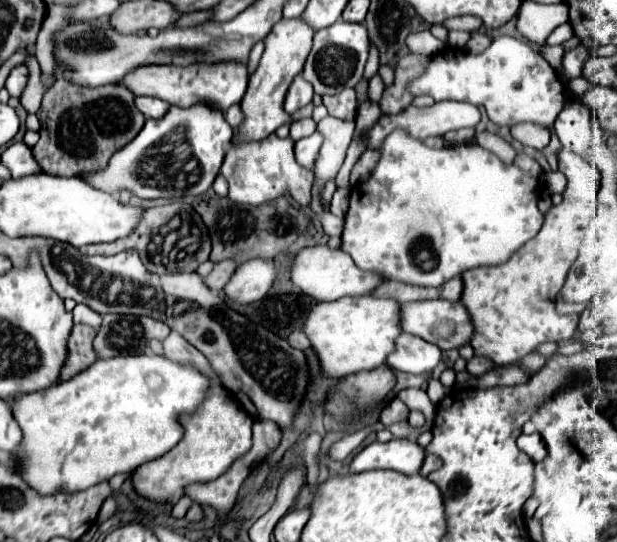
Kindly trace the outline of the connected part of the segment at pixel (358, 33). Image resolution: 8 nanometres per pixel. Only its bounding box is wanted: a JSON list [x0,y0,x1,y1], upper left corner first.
[303,21,369,95]

